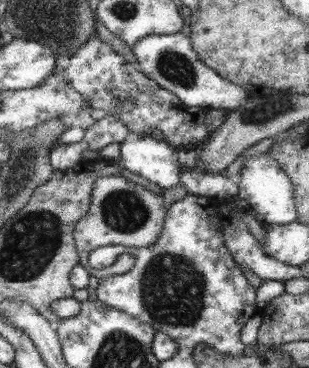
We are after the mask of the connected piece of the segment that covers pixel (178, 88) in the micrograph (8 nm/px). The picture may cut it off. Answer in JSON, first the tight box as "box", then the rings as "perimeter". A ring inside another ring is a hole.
{"box":[133,31,251,112],"perimeter":[[[187,31],[145,36],[133,46],[133,53],[137,57],[141,72],[156,80],[163,88],[174,92],[183,104],[191,108],[203,106],[210,109],[227,109],[230,112],[251,101],[247,89],[233,84],[233,81],[225,80],[224,76],[201,60]]]}

